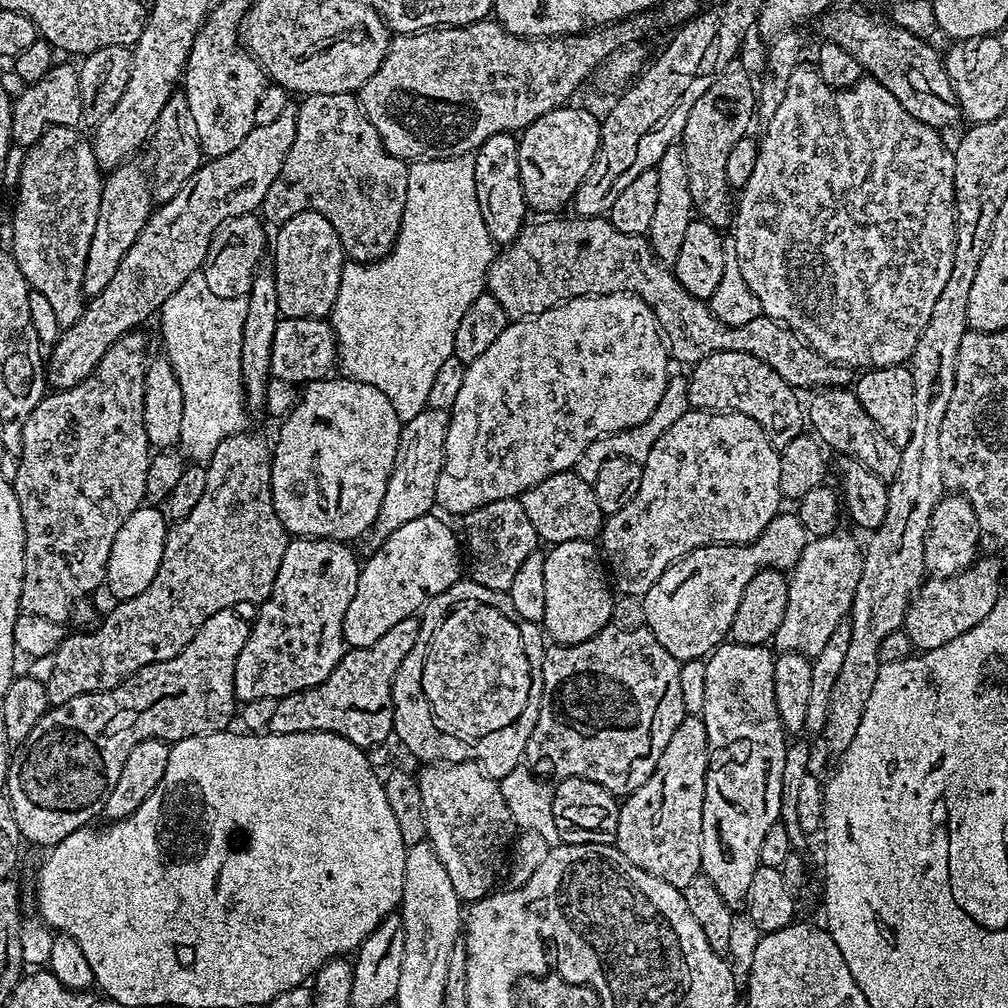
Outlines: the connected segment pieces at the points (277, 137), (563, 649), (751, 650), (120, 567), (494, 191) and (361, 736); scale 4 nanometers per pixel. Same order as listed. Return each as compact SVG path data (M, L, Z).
M289 102L275 122L270 122L270 126L252 128L230 154L201 163L182 190L153 211L134 246L126 250L126 258L118 262L118 270L114 278L110 278L106 290L91 297L85 303L82 318L78 318L74 326L63 329L56 343L51 345L46 356L49 389L73 388L91 376L102 354L110 350L114 341L139 329L147 316L155 317L166 298L170 298L190 274L203 269L212 235L224 223L255 213L263 205L270 182L278 178L286 154L290 146L294 146L296 110L297 105Z
M607 626L601 632L594 634L592 638L578 642L576 645L553 643L550 646L552 648L545 647L543 649L542 659L538 664L538 672L539 675L540 672L544 675L544 684L548 687L548 693L543 693L540 696L540 713L532 731L530 752L531 755L533 752L536 755L537 762L542 767L549 768L556 775L556 778L573 776L579 780L589 780L591 784L604 788L617 798L627 798L634 790L638 790L638 786L642 786L646 782L646 778L650 778L650 774L654 774L654 770L658 766L658 758L662 758L662 750L666 750L666 742L670 742L674 730L678 730L678 726L684 721L686 713L682 702L682 686L680 685L681 661L675 660L670 654L666 654L664 647L659 644L647 627L614 627Z
M725 642L715 649L707 657L704 669L706 670L706 698L704 699L704 711L702 719L706 738L708 739L708 773L704 779L704 805L702 806L702 842L700 843L700 871L702 875L722 894L722 898L729 908L739 909L748 898L750 882L754 882L756 869L761 867L760 851L762 850L762 838L766 838L766 830L774 826L780 819L780 795L782 794L783 766L787 760L787 750L789 741L784 741L786 729L778 714L778 702L774 702L774 666L776 665L773 653L768 653L769 649L763 644L734 644Z
M143 504L126 518L118 530L107 559L106 589L117 601L129 600L146 590L161 565L162 551L165 549L168 520L165 513L155 505Z
M510 132L494 134L490 138L486 138L486 142L482 142L482 146L476 149L474 155L476 157L474 182L478 194L478 206L482 210L486 230L490 234L493 245L510 245L524 229L526 223L524 215L529 215L530 212L518 170L517 137Z
M407 616L398 622L398 626L390 626L374 646L348 648L324 684L278 700L267 731L272 734L333 732L365 750L382 742L394 732L394 685L405 667L404 659L411 654L420 636L418 621L416 616Z

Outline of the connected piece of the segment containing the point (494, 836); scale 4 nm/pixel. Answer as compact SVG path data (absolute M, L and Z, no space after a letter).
M444 762L439 766L425 768L428 769L419 773L418 779L425 812L425 828L428 831L427 843L438 854L442 866L446 866L446 874L450 874L450 883L454 885L461 902L481 900L497 887L496 871L500 863L505 863L506 849L514 840L514 821L500 793L499 783L475 762Z

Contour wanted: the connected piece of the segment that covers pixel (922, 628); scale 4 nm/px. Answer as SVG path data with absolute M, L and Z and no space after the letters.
M984 557L957 575L925 579L904 616L902 631L910 638L913 649L929 652L938 646L946 646L946 642L984 621L999 603L1001 580L1001 564L994 558Z

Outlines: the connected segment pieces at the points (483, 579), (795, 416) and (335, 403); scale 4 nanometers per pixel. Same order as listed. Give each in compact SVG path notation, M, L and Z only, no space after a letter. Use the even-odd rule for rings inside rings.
M519 499L499 500L490 502L486 506L478 506L474 510L463 513L464 536L462 532L462 552L466 557L466 572L474 584L480 584L483 588L489 588L495 592L507 593L510 582L514 582L514 574L518 572L518 566L526 562L531 552L537 551L538 537L534 526L530 526L530 518L526 518L524 507Z
M715 352L702 358L691 369L692 377L687 377L689 409L702 412L741 412L746 418L754 418L758 426L768 435L768 441L777 449L785 448L794 438L802 435L806 428L806 408L798 397L797 389L791 388L766 362L754 358L750 354L737 352Z
M323 378L309 383L303 389L302 395L292 408L292 411L283 418L280 425L280 437L272 448L272 501L274 510L282 522L285 530L296 538L315 538L317 540L339 540L352 542L355 536L360 536L369 531L378 518L378 510L382 506L382 498L386 498L386 486L390 482L391 472L395 468L395 454L398 453L398 440L402 422L394 410L394 406L386 394L380 390L374 390L374 386L366 386L366 382L339 378L330 380Z

